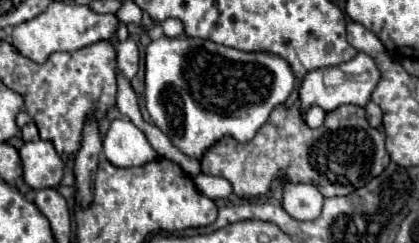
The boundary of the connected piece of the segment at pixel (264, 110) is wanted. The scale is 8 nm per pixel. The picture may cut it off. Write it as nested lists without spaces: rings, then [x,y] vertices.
[[[159,38],[159,40],[153,40],[149,46],[147,46],[147,52],[145,52],[145,102],[147,102],[147,110],[155,122],[155,126],[173,142],[175,148],[179,148],[183,154],[187,154],[189,158],[197,158],[201,160],[201,156],[213,146],[217,144],[221,138],[225,136],[231,136],[235,138],[237,142],[245,144],[249,142],[257,130],[269,120],[273,108],[277,108],[279,104],[283,104],[289,94],[293,92],[293,72],[291,72],[291,66],[281,58],[281,56],[271,56],[269,52],[239,52],[235,48],[227,48],[227,46],[221,46],[221,44],[215,44],[211,40],[203,40],[203,38]]]

